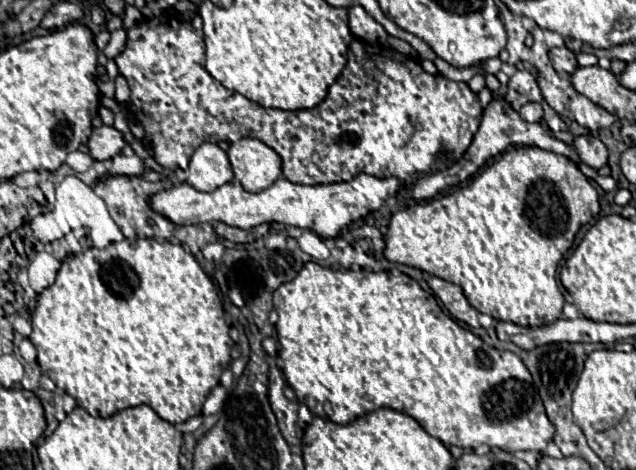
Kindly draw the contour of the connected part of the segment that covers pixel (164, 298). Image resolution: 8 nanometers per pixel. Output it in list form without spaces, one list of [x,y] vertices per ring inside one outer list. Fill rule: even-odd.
[[[124,239],[118,243],[110,243],[106,249],[90,247],[84,253],[78,253],[72,259],[62,261],[62,267],[56,273],[56,281],[38,295],[36,309],[32,311],[32,329],[34,331],[28,339],[32,341],[32,345],[38,351],[38,365],[42,367],[42,371],[56,383],[58,389],[72,395],[78,401],[78,405],[84,407],[92,417],[96,417],[96,413],[100,417],[110,417],[112,413],[118,413],[122,409],[146,403],[164,421],[176,425],[176,423],[186,421],[188,417],[202,413],[202,405],[204,405],[206,395],[212,391],[212,387],[216,387],[220,383],[222,371],[232,361],[230,351],[234,347],[234,341],[228,337],[230,327],[224,321],[221,298],[212,287],[214,287],[214,283],[210,281],[210,277],[202,271],[202,267],[196,263],[196,259],[188,251],[184,251],[182,245],[174,245],[168,241],[158,243],[154,239],[140,239],[136,243],[130,243],[128,239]]]

